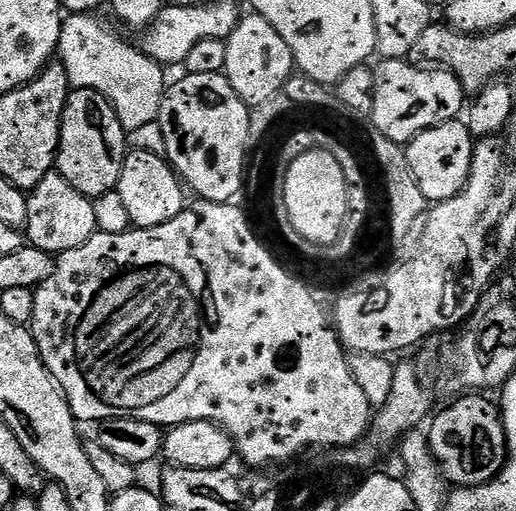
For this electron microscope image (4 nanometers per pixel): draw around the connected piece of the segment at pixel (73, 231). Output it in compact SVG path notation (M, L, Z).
M59 171L47 173L28 193L28 227L26 230L27 244L38 251L46 251L59 255L66 251L74 251L82 247L98 231L94 223L93 198L82 195Z

